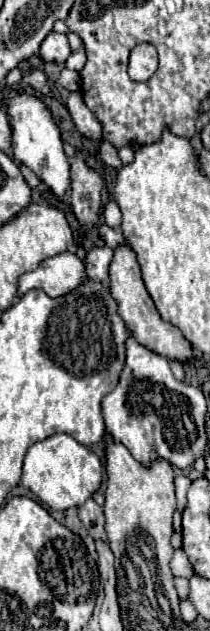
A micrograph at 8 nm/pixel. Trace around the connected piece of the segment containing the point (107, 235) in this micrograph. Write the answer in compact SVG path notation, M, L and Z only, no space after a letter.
M99 226L99 234L105 238L105 242L107 242L107 246L111 248L111 250L115 250L115 248L119 248L119 246L123 246L123 234L121 234L121 230L113 230L113 228L109 228L109 226Z

